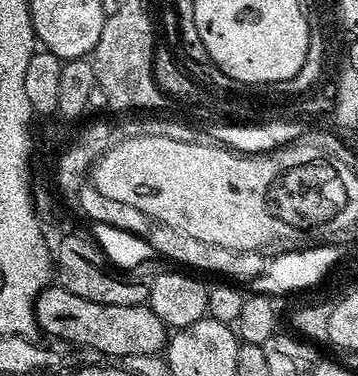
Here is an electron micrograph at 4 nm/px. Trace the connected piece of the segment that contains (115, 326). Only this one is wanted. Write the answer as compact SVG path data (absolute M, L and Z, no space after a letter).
M59 283L49 284L36 297L36 323L41 330L45 329L52 337L57 337L57 342L65 346L77 345L80 349L93 349L101 353L101 358L117 357L123 359L130 355L157 355L167 346L170 340L170 330L167 325L154 315L154 311L147 305L111 305L110 303L90 303L90 299L82 299L74 295L74 291L66 291Z

